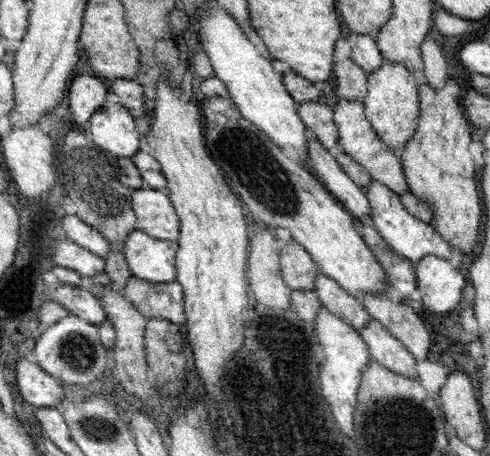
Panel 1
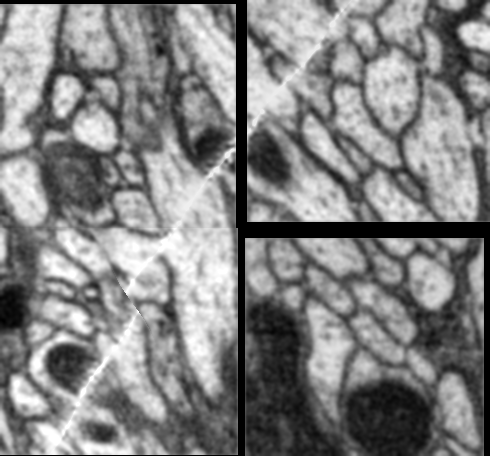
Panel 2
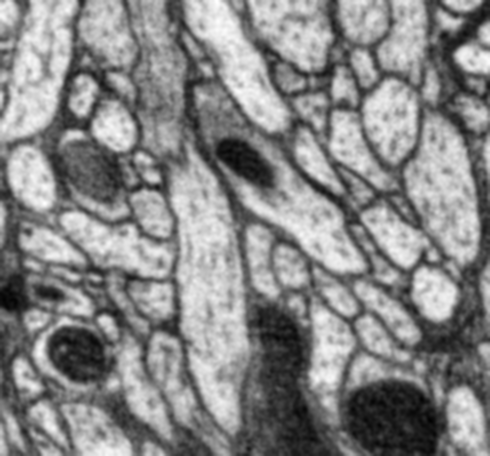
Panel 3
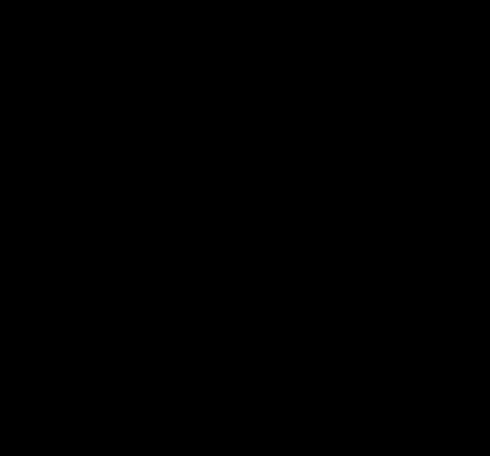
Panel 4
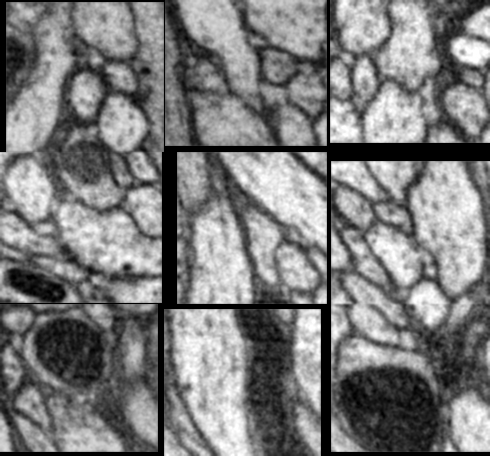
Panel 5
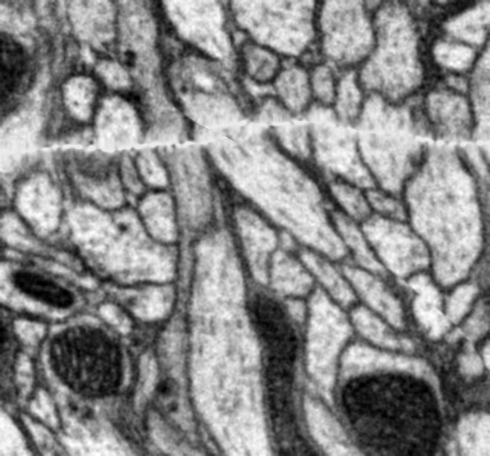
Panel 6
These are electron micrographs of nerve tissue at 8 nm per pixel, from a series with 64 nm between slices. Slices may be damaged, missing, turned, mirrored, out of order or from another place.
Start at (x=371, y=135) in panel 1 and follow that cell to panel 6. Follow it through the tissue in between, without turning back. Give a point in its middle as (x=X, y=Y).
(x=336, y=149)

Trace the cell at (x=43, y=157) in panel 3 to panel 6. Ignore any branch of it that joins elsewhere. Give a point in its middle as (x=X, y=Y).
(x=37, y=199)

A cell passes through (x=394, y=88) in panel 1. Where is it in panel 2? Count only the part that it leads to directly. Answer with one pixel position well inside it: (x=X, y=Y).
(x=391, y=88)

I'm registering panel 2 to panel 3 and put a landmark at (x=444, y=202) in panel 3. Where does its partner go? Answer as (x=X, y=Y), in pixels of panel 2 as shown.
(x=444, y=179)

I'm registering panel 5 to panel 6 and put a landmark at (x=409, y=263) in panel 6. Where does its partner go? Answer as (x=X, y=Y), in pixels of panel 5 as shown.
(x=413, y=276)

